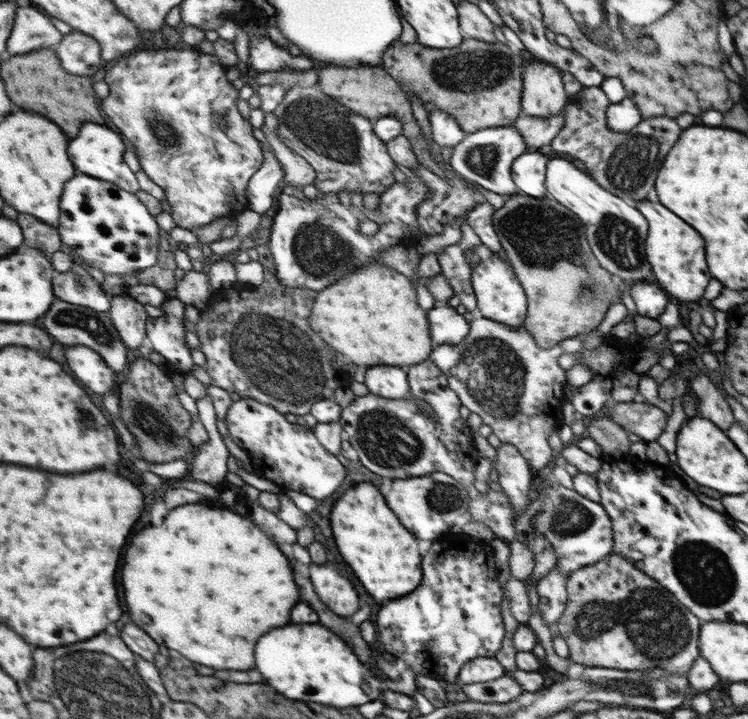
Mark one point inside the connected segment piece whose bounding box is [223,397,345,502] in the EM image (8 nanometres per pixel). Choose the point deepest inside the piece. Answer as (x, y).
(301, 464)

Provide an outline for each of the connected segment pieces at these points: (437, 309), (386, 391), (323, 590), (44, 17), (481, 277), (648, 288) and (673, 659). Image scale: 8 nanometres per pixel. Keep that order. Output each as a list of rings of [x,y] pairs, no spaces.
[[[438,304],[427,312],[431,338],[437,345],[457,345],[462,343],[470,332],[470,324],[459,316],[453,307]]]
[[[375,366],[375,368],[367,368],[363,384],[368,392],[375,396],[407,400],[411,399],[409,388],[407,388],[407,379],[405,372],[401,372],[399,368]]]
[[[311,564],[311,584],[315,584],[315,592],[319,592],[319,600],[331,608],[331,612],[339,612],[339,616],[351,616],[359,602],[357,602],[357,592],[345,580],[343,576],[337,574],[335,568],[331,566],[317,566]]]
[[[24,2],[17,9],[11,36],[7,41],[8,56],[26,55],[43,48],[56,48],[64,35],[51,22],[51,16],[36,5]]]
[[[485,252],[481,261],[473,266],[470,276],[473,282],[474,296],[477,298],[475,315],[499,321],[509,327],[521,327],[526,320],[526,293],[510,265],[502,253]]]
[[[630,284],[630,296],[636,308],[636,314],[656,319],[667,306],[665,292],[655,284]]]
[[[613,552],[595,564],[574,571],[566,580],[566,606],[555,624],[558,636],[567,644],[567,660],[583,667],[661,668],[667,675],[685,675],[699,655],[701,622],[671,594]]]

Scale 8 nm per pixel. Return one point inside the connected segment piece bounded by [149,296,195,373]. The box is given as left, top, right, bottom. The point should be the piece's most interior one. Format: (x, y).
(167, 332)

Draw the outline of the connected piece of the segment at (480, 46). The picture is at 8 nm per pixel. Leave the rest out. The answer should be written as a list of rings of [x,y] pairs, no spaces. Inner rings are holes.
[[[467,39],[463,40],[458,47],[455,48],[427,48],[425,46],[421,46],[421,44],[417,44],[417,42],[413,44],[401,44],[394,43],[393,45],[389,46],[386,54],[383,54],[383,58],[381,61],[381,68],[382,70],[389,74],[391,77],[394,78],[395,81],[401,85],[402,90],[405,94],[407,94],[407,98],[409,101],[409,93],[413,93],[417,95],[419,101],[421,101],[423,109],[427,112],[433,111],[435,109],[439,109],[441,111],[449,112],[454,118],[454,122],[459,126],[459,129],[464,133],[473,133],[477,132],[482,129],[489,129],[494,127],[507,127],[508,125],[511,126],[511,122],[515,120],[515,116],[519,114],[519,94],[522,94],[521,91],[521,64],[523,64],[523,60],[521,60],[521,56],[519,52],[515,49],[510,47],[508,44],[503,44],[499,42],[479,42],[479,40],[475,39]]]

